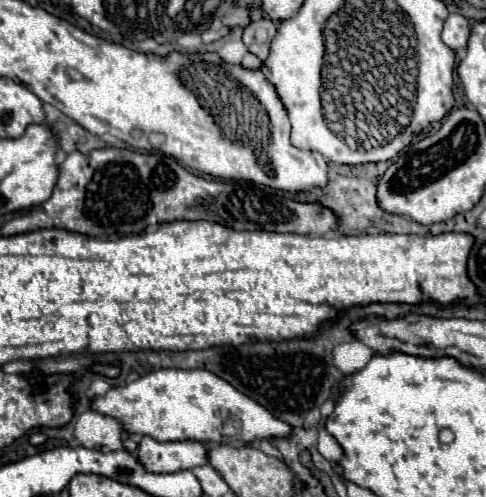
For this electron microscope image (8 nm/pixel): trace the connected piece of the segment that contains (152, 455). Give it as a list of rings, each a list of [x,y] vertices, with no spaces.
[[[142,437],[138,459],[152,473],[176,473],[208,465],[208,445],[200,441],[158,443],[152,437]]]

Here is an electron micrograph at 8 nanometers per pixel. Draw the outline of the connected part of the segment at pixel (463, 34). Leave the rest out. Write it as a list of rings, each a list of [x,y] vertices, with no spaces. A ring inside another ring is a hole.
[[[448,15],[448,19],[444,21],[444,31],[442,31],[442,41],[450,47],[450,49],[460,49],[466,47],[470,35],[470,23],[466,17],[462,15]]]

